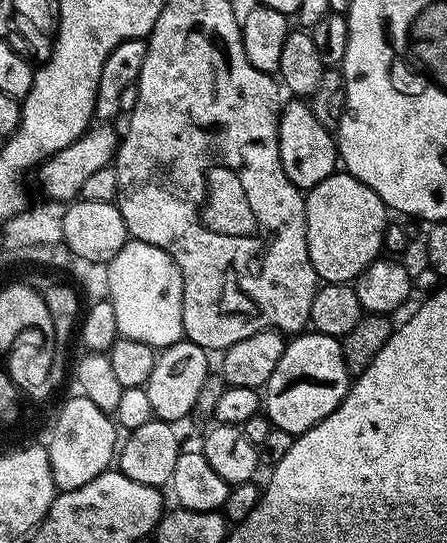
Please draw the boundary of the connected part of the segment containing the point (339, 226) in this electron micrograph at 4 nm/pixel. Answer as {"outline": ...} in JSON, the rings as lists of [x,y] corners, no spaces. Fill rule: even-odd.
{"outline":[[[347,171],[332,172],[327,178],[323,178],[323,182],[308,189],[305,196],[307,250],[311,258],[311,266],[315,266],[318,281],[326,284],[348,284],[356,281],[357,276],[363,274],[363,270],[367,270],[367,266],[371,266],[374,260],[382,255],[384,232],[390,220],[390,209],[385,207],[379,194],[375,194],[371,186],[359,182],[359,178],[355,178]]]}

